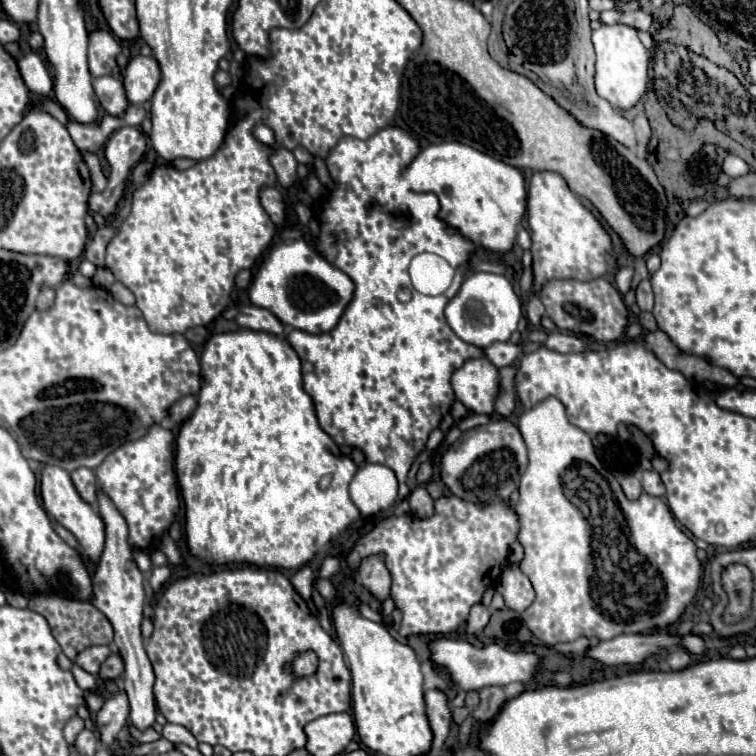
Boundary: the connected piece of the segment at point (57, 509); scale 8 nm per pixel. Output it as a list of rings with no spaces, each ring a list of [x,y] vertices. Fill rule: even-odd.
[[[45,466],[41,474],[41,500],[51,518],[55,518],[59,524],[63,524],[79,542],[79,550],[83,556],[87,556],[91,562],[97,562],[101,552],[103,552],[103,542],[105,542],[105,524],[101,516],[81,500],[77,494],[69,474],[57,466]]]

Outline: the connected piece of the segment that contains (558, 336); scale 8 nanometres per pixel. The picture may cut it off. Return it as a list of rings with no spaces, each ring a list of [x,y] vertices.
[[[551,332],[545,344],[547,348],[557,350],[557,352],[583,352],[587,346],[583,338],[575,334],[567,334],[567,332]]]

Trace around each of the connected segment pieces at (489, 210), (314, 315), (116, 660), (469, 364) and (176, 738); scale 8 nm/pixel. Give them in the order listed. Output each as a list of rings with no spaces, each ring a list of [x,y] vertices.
[[[443,142],[421,148],[419,156],[403,170],[403,176],[413,182],[413,192],[435,192],[441,206],[439,220],[459,230],[475,246],[499,254],[513,250],[517,224],[527,208],[525,178],[519,168],[503,164],[467,144]]]
[[[303,238],[279,242],[269,248],[259,264],[249,288],[249,298],[255,306],[271,310],[283,324],[311,334],[329,332],[341,318],[343,310],[353,300],[353,280],[317,254]]]
[[[111,654],[99,668],[99,678],[103,680],[113,680],[121,674],[123,674],[123,660],[119,658],[119,654]]]
[[[471,358],[453,372],[451,386],[467,410],[491,414],[493,398],[499,392],[499,374],[487,358]]]
[[[165,724],[163,726],[163,736],[169,740],[169,742],[175,742],[175,744],[187,744],[191,748],[197,748],[197,740],[191,732],[187,732],[185,728],[181,726],[175,726],[175,724]]]

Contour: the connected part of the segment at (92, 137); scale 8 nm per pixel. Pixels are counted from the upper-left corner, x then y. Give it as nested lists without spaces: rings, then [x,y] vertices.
[[[105,116],[101,120],[101,124],[91,124],[91,126],[85,126],[85,124],[79,124],[75,120],[71,120],[67,124],[67,130],[75,142],[75,146],[81,150],[81,152],[95,152],[99,150],[107,140],[109,136],[121,126],[121,120],[115,118],[115,116]]]

